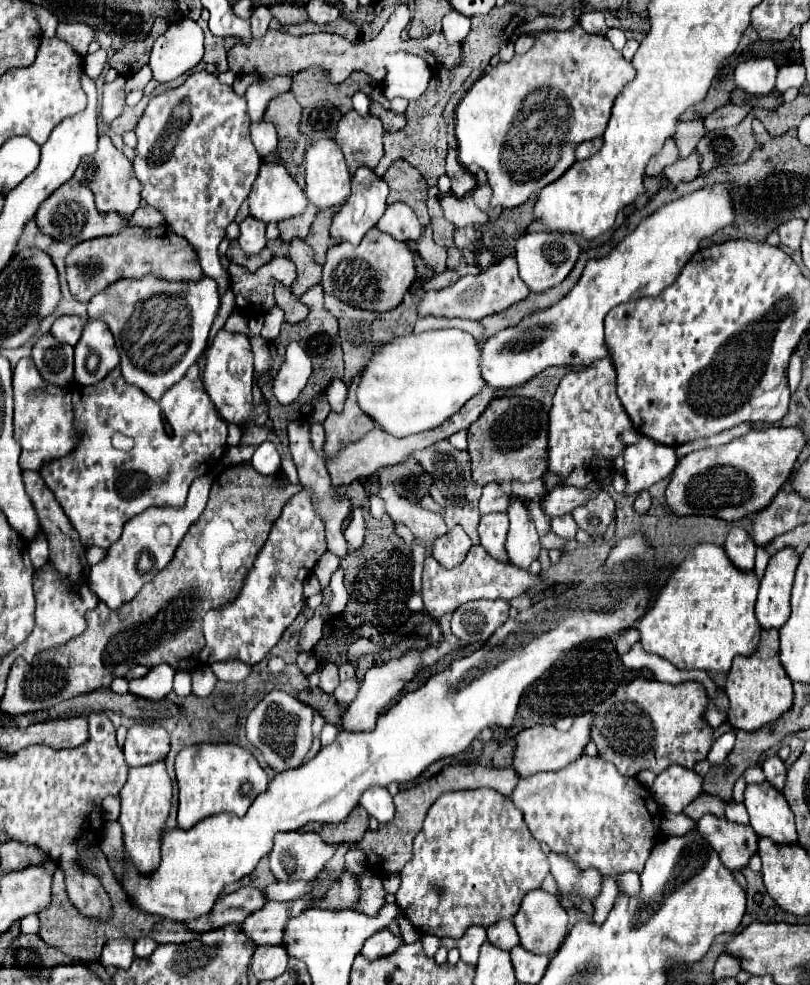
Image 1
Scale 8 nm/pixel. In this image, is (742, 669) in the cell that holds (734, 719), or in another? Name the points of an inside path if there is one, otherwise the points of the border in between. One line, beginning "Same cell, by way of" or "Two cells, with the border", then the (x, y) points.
Same cell, by way of (740, 693)

